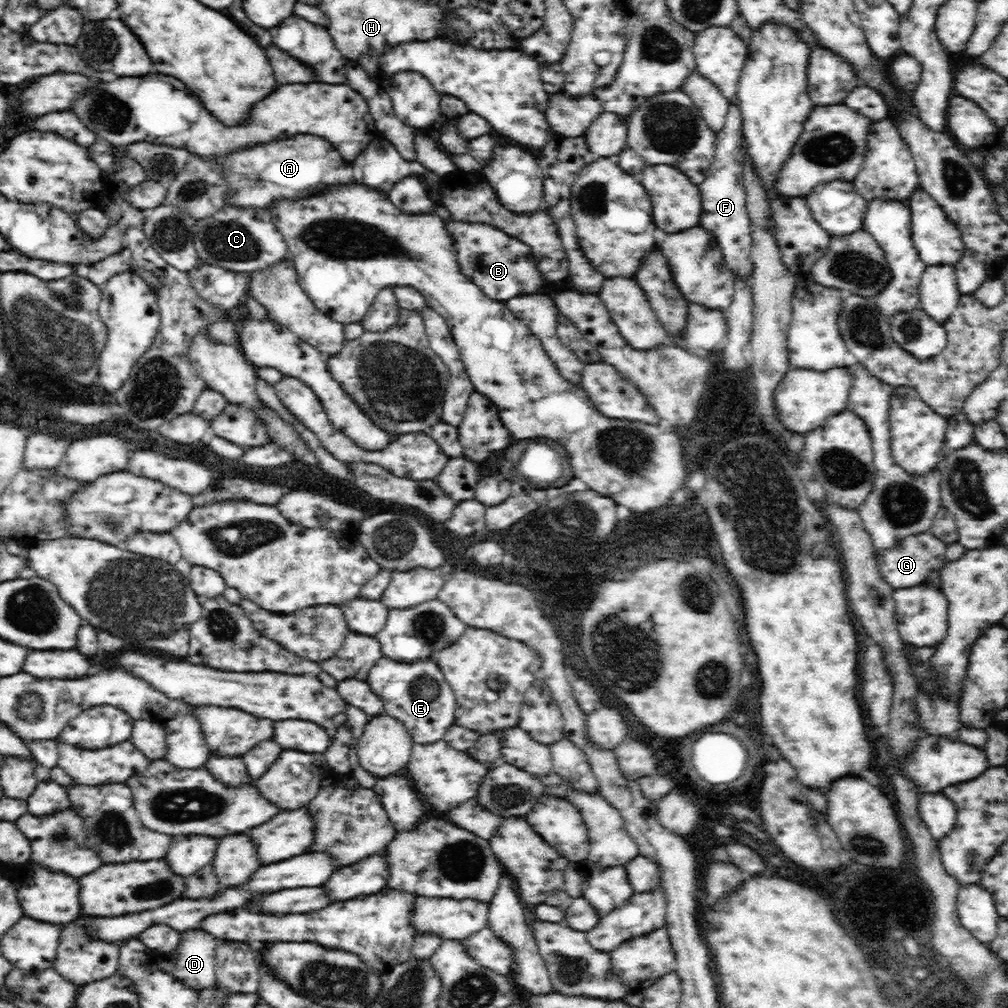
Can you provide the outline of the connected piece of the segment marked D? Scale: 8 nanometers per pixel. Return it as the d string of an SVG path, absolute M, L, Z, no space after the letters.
M203 929L186 932L180 948L166 954L170 961L158 968L179 980L184 987L198 991L198 994L208 991L215 985L215 950L219 943Z

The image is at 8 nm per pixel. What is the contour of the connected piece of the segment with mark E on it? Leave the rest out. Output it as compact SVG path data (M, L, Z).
M382 656L365 678L370 690L384 702L383 713L407 727L414 744L428 744L444 739L454 724L456 700L441 668L432 659L414 663L396 662Z

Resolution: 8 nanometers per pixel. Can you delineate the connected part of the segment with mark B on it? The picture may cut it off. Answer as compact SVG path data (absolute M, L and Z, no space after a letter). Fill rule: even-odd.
M449 219L448 233L457 249L457 261L464 275L469 276L484 295L494 300L508 300L526 294L546 294L550 286L543 282L532 251L526 244L511 238L486 223L462 223Z

